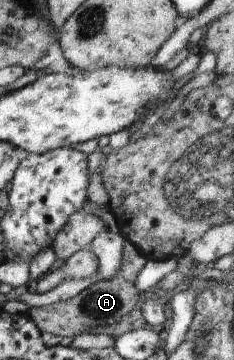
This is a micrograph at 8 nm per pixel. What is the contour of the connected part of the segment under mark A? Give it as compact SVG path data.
M125 240L121 271L110 279L99 279L89 288L80 291L73 299L58 301L46 306L28 308L26 316L37 325L42 333L61 337L73 337L80 333L91 333L91 329L119 323L125 315L137 308L144 294L135 287L135 280L148 259L137 247Z

